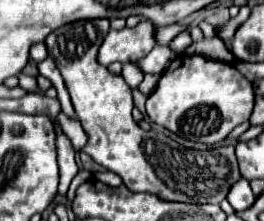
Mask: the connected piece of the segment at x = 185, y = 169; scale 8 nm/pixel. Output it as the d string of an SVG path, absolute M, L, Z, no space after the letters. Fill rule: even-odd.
M108 18L78 20L78 22L72 22L72 24L66 24L58 30L54 30L54 34L50 34L46 38L48 52L56 60L56 66L64 76L66 88L70 92L70 98L72 98L72 104L76 110L76 116L82 122L84 132L88 134L88 144L84 146L84 152L96 164L108 168L110 172L116 172L130 192L148 192L148 194L154 194L154 196L168 200L168 202L220 204L222 200L226 200L226 194L230 192L232 184L242 178L242 174L238 170L234 146L232 144L204 146L204 144L190 142L182 136L176 136L174 132L168 132L168 130L160 132L160 134L156 134L154 130L150 130L150 132L142 130L132 118L132 90L130 90L130 86L126 86L124 78L110 74L96 60L98 48L102 44L102 40L106 38L108 30L110 30Z

